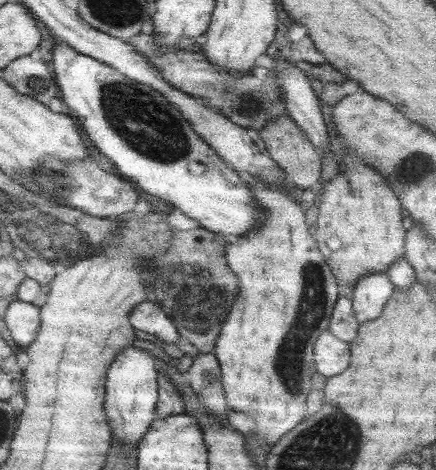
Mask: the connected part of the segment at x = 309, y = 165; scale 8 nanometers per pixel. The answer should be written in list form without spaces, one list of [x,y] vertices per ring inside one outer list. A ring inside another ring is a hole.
[[[278,117],[276,121],[268,123],[266,127],[262,127],[260,131],[260,139],[266,145],[266,153],[268,157],[284,171],[286,179],[298,187],[298,189],[308,189],[314,183],[318,183],[320,179],[320,155],[316,153],[314,145],[308,141],[308,137],[298,129],[298,125],[290,119],[290,117]]]

